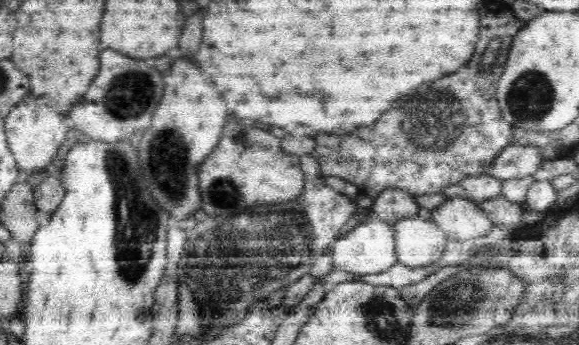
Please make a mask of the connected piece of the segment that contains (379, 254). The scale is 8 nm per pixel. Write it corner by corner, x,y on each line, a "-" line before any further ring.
372,218
369,222
359,223
351,232
337,238
333,246
329,246
333,258
333,270
343,270
357,275
372,275
391,268
398,260
394,247
394,228
392,223

